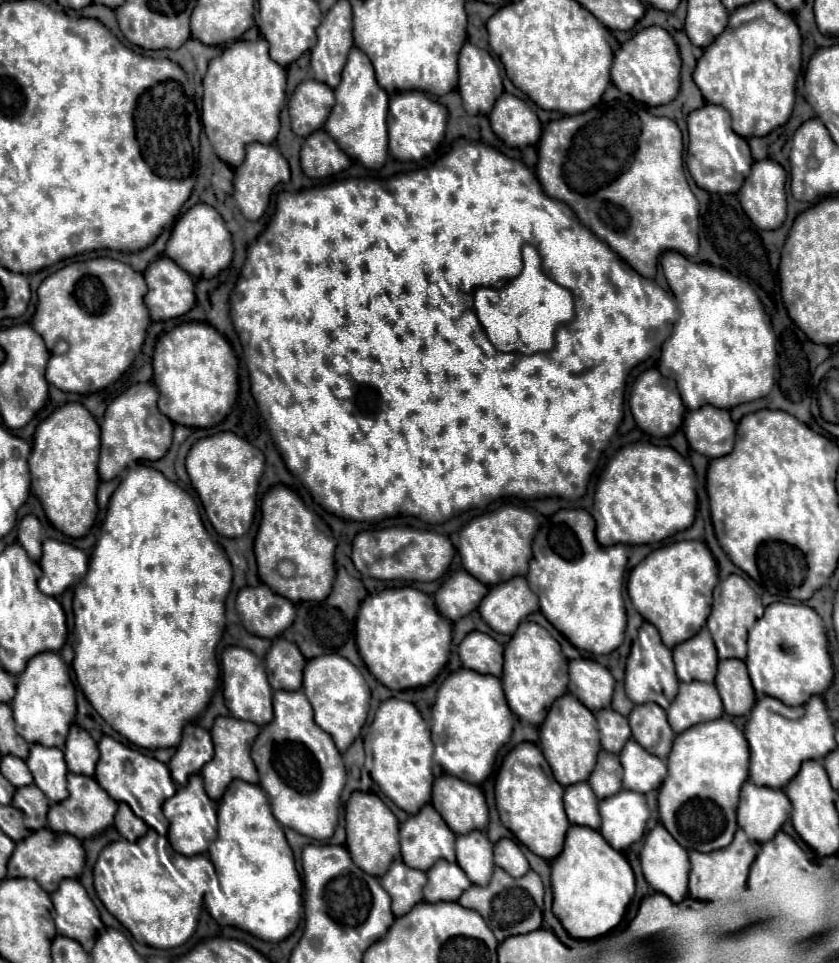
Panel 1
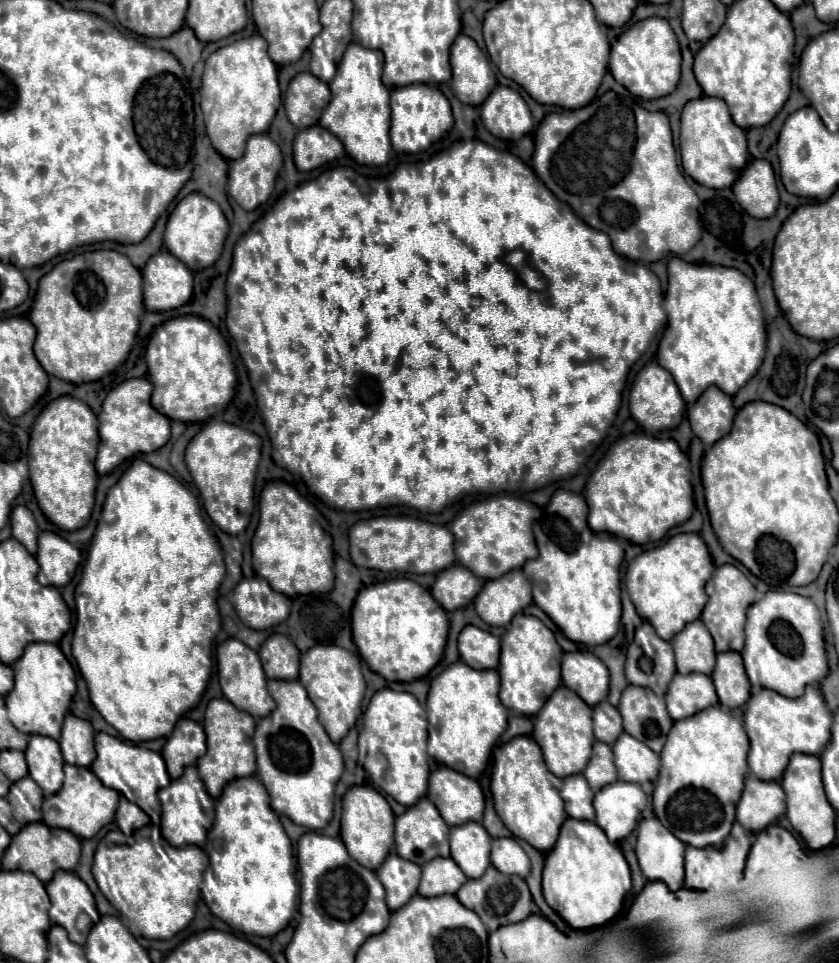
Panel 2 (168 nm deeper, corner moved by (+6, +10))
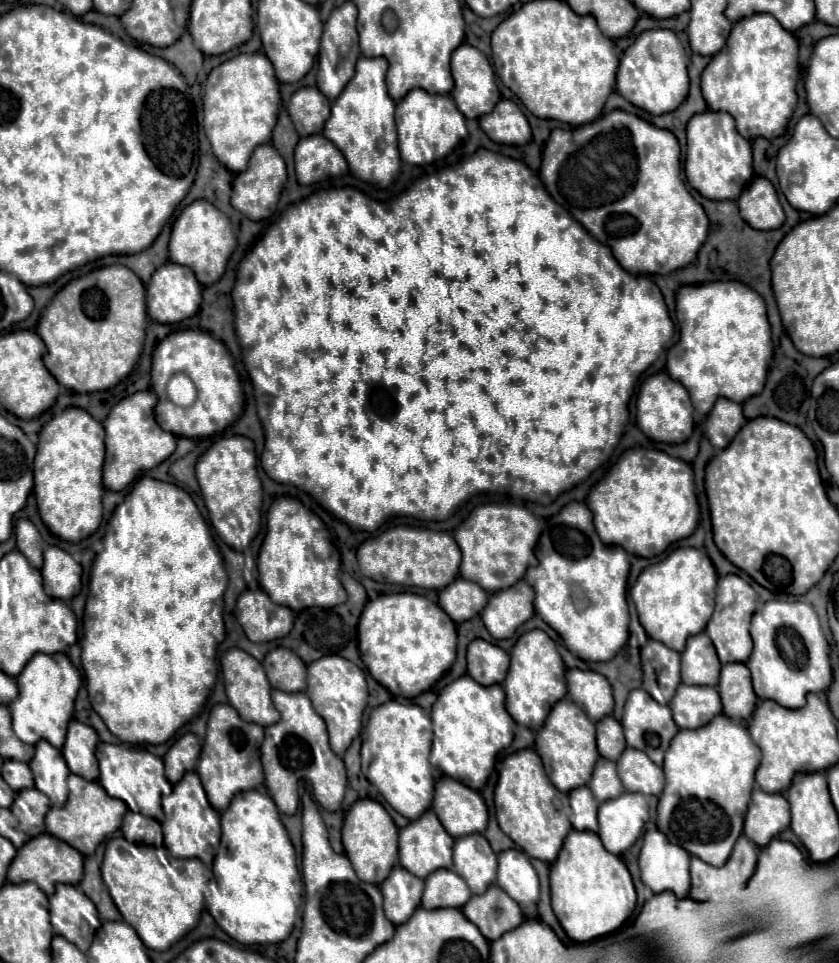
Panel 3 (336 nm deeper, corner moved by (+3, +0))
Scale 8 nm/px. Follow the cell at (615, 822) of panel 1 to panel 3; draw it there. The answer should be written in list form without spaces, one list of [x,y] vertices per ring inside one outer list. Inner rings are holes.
[[[624,792],[618,798],[600,804],[598,822],[598,836],[604,842],[604,848],[618,856],[642,834],[642,828],[648,822],[648,804],[642,794]]]

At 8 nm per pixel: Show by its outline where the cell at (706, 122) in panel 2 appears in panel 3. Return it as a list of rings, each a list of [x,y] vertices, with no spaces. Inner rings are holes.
[[[706,110],[690,118],[686,126],[686,180],[688,184],[710,200],[736,200],[744,186],[752,180],[752,146],[736,130],[734,118],[726,112]]]

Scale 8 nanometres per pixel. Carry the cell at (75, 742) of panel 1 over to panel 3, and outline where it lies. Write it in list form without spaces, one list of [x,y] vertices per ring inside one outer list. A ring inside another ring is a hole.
[[[72,720],[68,724],[68,736],[62,748],[62,754],[68,762],[70,772],[82,776],[84,780],[98,778],[98,760],[96,760],[98,734],[92,726]]]

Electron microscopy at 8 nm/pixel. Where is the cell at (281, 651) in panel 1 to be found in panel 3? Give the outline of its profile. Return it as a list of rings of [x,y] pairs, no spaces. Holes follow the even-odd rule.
[[[270,650],[262,666],[268,674],[268,682],[272,688],[284,692],[302,692],[306,688],[306,666],[292,650]]]

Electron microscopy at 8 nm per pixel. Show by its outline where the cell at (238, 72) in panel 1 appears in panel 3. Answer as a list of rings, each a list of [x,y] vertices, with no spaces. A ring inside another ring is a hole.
[[[238,54],[216,66],[206,80],[204,94],[204,132],[210,140],[214,156],[234,174],[248,168],[252,150],[268,144],[278,118],[280,92],[272,62],[266,54]]]

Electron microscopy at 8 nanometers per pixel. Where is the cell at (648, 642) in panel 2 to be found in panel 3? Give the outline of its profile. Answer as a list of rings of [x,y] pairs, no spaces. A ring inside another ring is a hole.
[[[648,640],[648,644],[640,650],[642,664],[644,664],[644,690],[652,694],[652,698],[660,704],[668,704],[680,684],[680,654],[670,650],[658,640]]]

